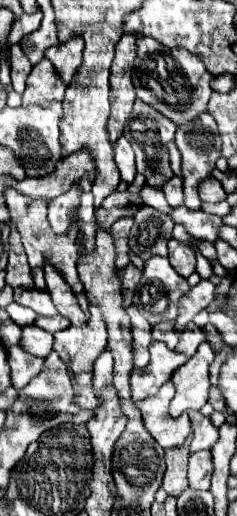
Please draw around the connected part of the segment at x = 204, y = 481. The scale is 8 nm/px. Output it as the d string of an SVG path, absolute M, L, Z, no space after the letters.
M196 451L190 455L188 465L188 481L192 489L210 489L210 477L212 477L212 455L210 451Z

